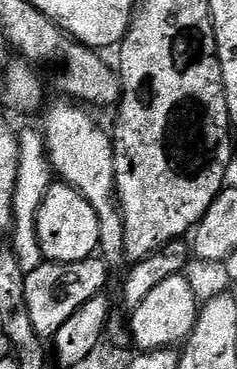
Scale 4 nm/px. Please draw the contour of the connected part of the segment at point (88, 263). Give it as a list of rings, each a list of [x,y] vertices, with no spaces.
[[[96,256],[88,257],[79,263],[67,263],[66,265],[54,265],[42,263],[35,267],[35,271],[26,273],[25,290],[27,291],[27,315],[31,315],[31,327],[35,327],[38,338],[51,339],[87,303],[98,296],[105,285],[105,272],[107,266],[104,260]]]

